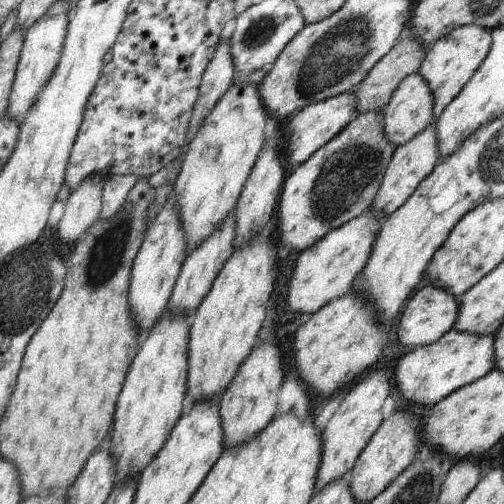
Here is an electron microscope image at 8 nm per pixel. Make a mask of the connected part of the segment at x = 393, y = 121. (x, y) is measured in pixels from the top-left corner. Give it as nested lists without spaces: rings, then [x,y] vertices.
[[[414,73],[404,77],[404,80],[392,93],[383,112],[383,133],[386,140],[395,147],[410,142],[417,134],[426,130],[435,122],[433,111],[433,96],[428,88],[428,83],[420,73]]]

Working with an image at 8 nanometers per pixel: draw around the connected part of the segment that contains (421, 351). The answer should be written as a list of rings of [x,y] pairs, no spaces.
[[[449,330],[440,340],[416,347],[392,370],[400,396],[414,406],[431,406],[451,392],[484,378],[493,369],[494,335],[473,335]]]

